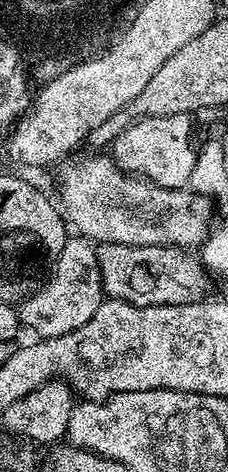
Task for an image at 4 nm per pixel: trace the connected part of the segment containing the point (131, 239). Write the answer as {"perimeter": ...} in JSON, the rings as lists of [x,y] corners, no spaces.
{"perimeter":[[[92,152],[89,158],[80,158],[72,162],[60,174],[60,198],[63,213],[67,221],[77,226],[79,233],[97,244],[118,242],[135,246],[183,246],[196,248],[210,233],[212,206],[207,197],[191,189],[171,190],[138,174],[129,174],[116,165],[111,156]]]}

